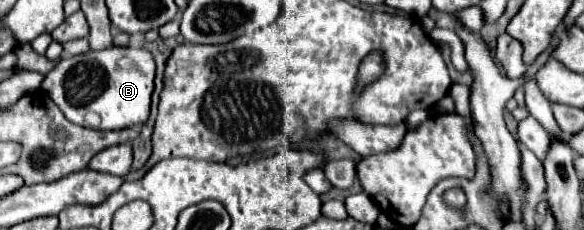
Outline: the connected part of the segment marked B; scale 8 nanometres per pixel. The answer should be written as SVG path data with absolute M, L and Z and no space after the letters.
M109 47L103 51L63 57L55 69L45 75L41 87L71 123L79 125L79 109L83 107L83 111L91 111L99 117L97 129L119 131L133 125L143 125L147 121L153 77L155 61L151 53L135 47Z

